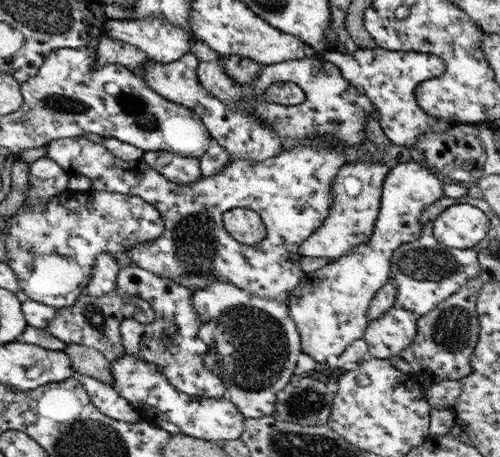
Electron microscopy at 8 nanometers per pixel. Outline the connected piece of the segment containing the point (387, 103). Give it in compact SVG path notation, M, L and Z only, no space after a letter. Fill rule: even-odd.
M358 49L352 54L324 52L321 58L331 62L349 82L367 99L375 104L377 120L390 142L400 148L415 146L417 136L434 130L446 134L454 123L439 121L428 116L416 103L415 90L419 83L438 78L445 71L445 64L434 55L420 53L403 53L402 51L375 49Z

